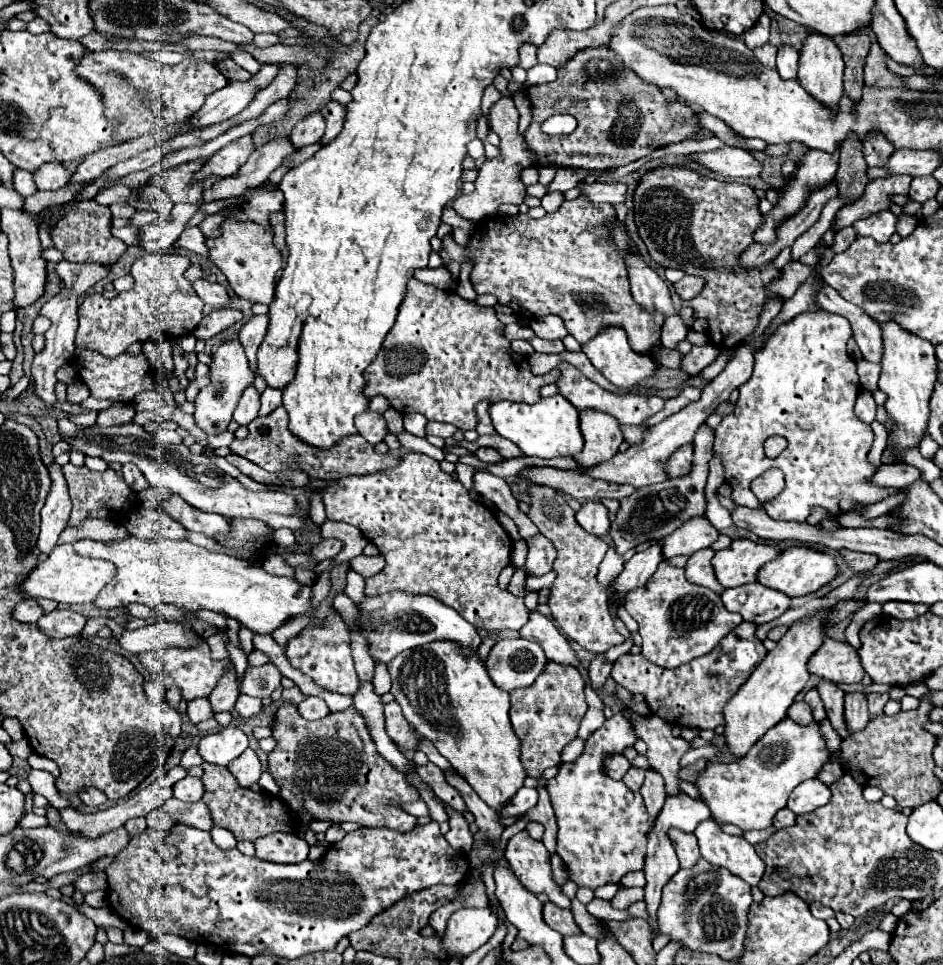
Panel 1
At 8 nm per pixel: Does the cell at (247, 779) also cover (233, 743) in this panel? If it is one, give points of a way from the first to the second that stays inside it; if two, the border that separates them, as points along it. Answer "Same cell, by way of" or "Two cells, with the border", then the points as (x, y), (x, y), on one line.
Two cells, with the border (227, 767), (249, 748)

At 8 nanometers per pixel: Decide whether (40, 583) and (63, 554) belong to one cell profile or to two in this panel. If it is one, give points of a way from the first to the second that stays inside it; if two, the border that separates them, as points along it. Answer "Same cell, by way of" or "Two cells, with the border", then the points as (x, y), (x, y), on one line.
Same cell, by way of (62, 577)

